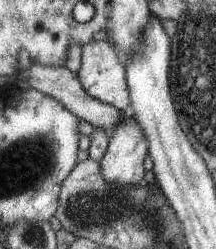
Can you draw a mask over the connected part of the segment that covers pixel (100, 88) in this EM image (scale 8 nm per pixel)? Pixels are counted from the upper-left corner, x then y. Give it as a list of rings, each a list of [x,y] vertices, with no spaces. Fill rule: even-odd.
[[[92,40],[82,45],[81,63],[76,72],[80,85],[90,97],[123,113],[129,111],[126,70],[108,42]]]

